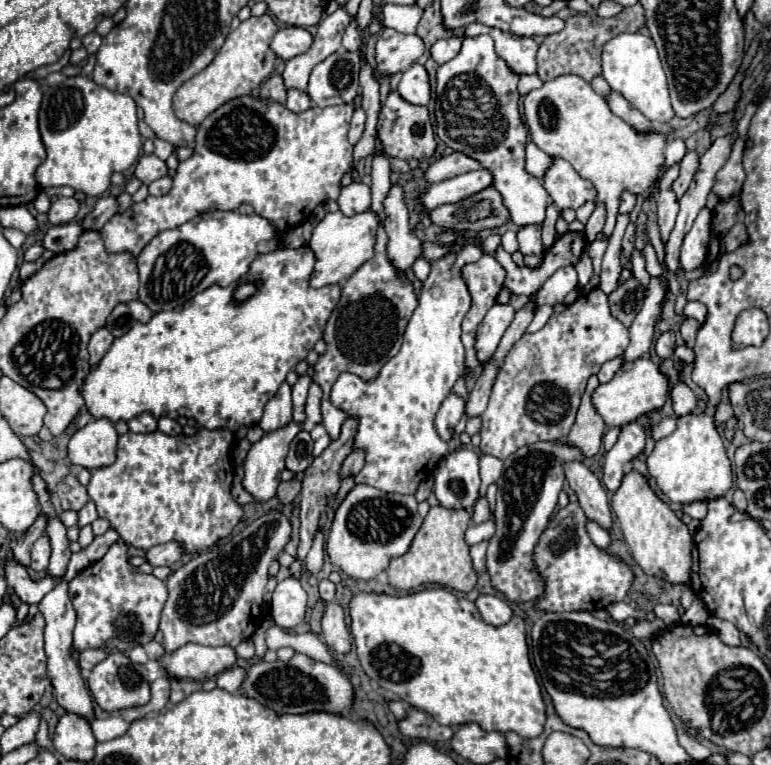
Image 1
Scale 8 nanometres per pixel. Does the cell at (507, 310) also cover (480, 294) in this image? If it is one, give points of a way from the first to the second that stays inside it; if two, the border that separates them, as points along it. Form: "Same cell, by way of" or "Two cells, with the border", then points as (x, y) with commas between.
Two cells, with the border (481, 364), (477, 358), (475, 346), (476, 333), (485, 314), (497, 303)

